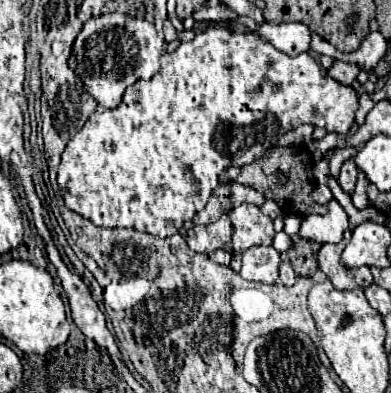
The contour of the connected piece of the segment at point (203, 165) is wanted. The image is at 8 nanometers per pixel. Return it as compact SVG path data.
M210 26L208 30L196 34L194 40L182 42L174 52L164 52L160 62L162 62L160 72L154 74L154 78L138 80L138 82L134 82L132 86L126 88L120 106L116 106L114 110L106 110L106 108L94 110L94 114L90 114L90 118L82 126L82 130L78 130L78 134L74 134L74 138L66 144L66 150L62 152L60 166L58 166L58 186L60 186L60 194L64 198L64 204L72 212L88 218L96 226L134 228L134 230L142 230L142 232L148 232L148 234L154 234L154 236L160 236L160 238L172 236L172 234L182 230L184 222L192 220L194 214L200 212L206 206L212 190L216 188L216 182L218 182L218 176L220 176L222 170L226 170L230 166L242 168L242 166L258 160L270 146L274 146L278 142L278 138L282 134L286 134L288 130L294 130L302 124L322 126L332 134L348 134L352 124L354 124L354 112L358 110L356 90L352 86L346 86L346 84L332 80L330 76L322 76L316 60L310 54L288 56L288 54L276 50L270 42L260 40L260 36L254 34L254 32L236 34L236 32L230 32L226 28Z

